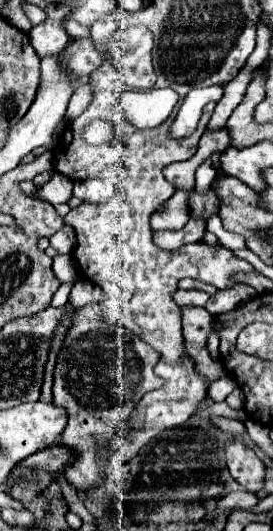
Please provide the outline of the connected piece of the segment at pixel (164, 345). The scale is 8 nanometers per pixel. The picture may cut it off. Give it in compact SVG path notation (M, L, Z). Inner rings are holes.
M110 60L105 61L106 68L103 71L95 71L89 77L91 83L91 91L93 91L93 101L89 103L89 107L83 111L83 115L79 115L76 119L69 123L69 131L63 133L63 139L59 141L59 145L55 147L53 155L55 155L55 169L57 173L69 177L69 179L87 179L87 177L97 177L97 179L115 179L115 187L106 187L105 199L99 202L99 205L89 205L83 202L77 209L71 209L67 215L67 225L71 225L75 229L77 245L73 251L73 257L79 261L79 267L83 271L83 275L87 279L91 279L93 283L97 283L103 289L104 299L102 303L103 317L110 325L121 325L133 333L137 333L139 337L143 337L143 341L147 341L149 345L153 345L157 351L161 351L161 361L157 365L157 375L161 379L165 379L165 385L157 391L149 391L143 395L141 403L137 403L137 407L131 411L129 419L121 423L119 427L119 435L113 437L109 451L111 451L111 459L103 469L103 475L109 475L109 471L119 469L123 463L131 461L139 449L149 443L155 435L159 435L163 429L171 429L177 427L181 423L185 423L191 415L195 415L199 403L205 399L207 395L207 387L209 383L205 383L203 377L199 377L193 369L193 361L183 353L183 335L181 335L181 311L179 307L173 303L171 295L177 291L177 283L183 278L200 279L201 281L217 287L217 289L227 289L233 285L231 275L237 271L253 271L253 265L237 259L229 249L225 247L209 247L205 243L193 243L184 245L173 251L159 249L153 243L153 231L149 225L149 217L151 213L163 205L173 193L175 187L165 181L163 177L163 169L169 163L175 161L185 161L191 159L197 151L199 139L213 115L216 102L209 102L205 107L197 129L193 131L193 135L183 137L183 139L173 139L169 135L169 129L135 129L127 117L123 115L123 107L121 107L121 95L125 91L129 91L129 87L124 82L123 75L110 64ZM92 119L107 119L113 123L115 134L109 143L103 145L89 145L83 137L81 131L85 129L85 125Z

